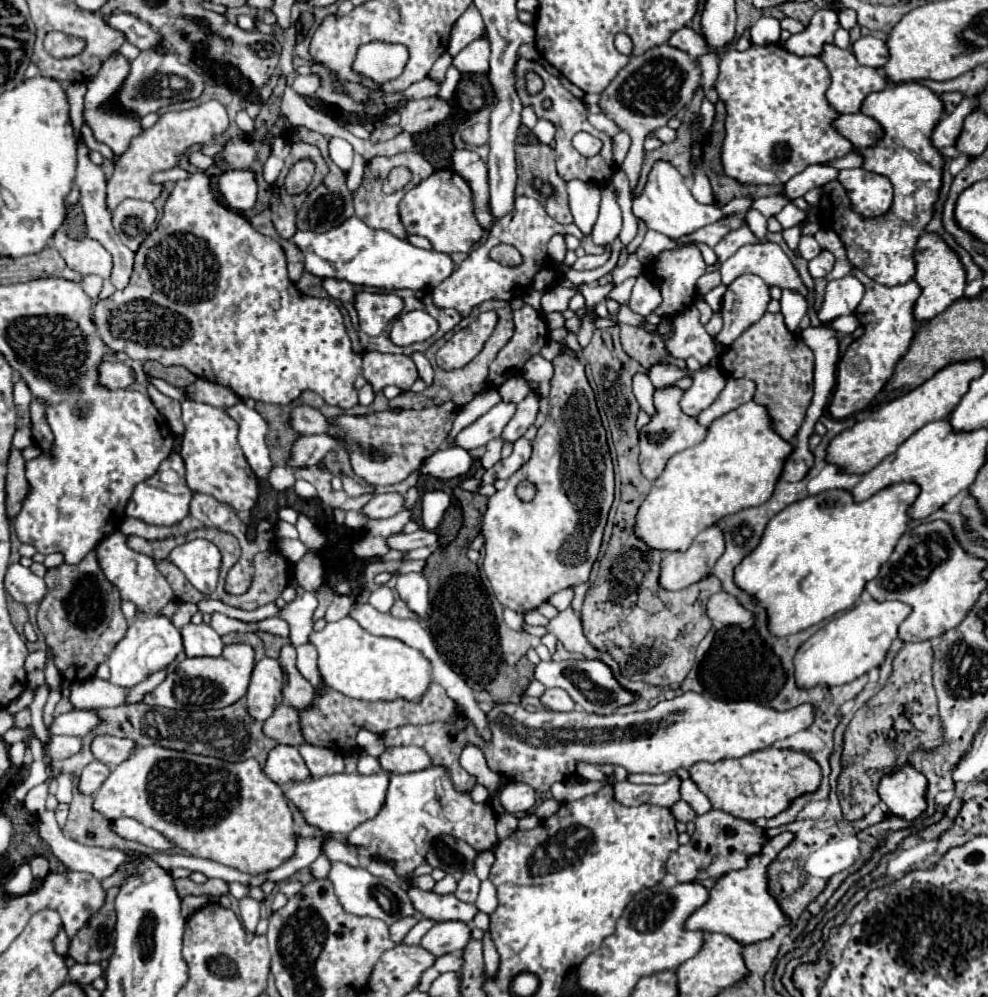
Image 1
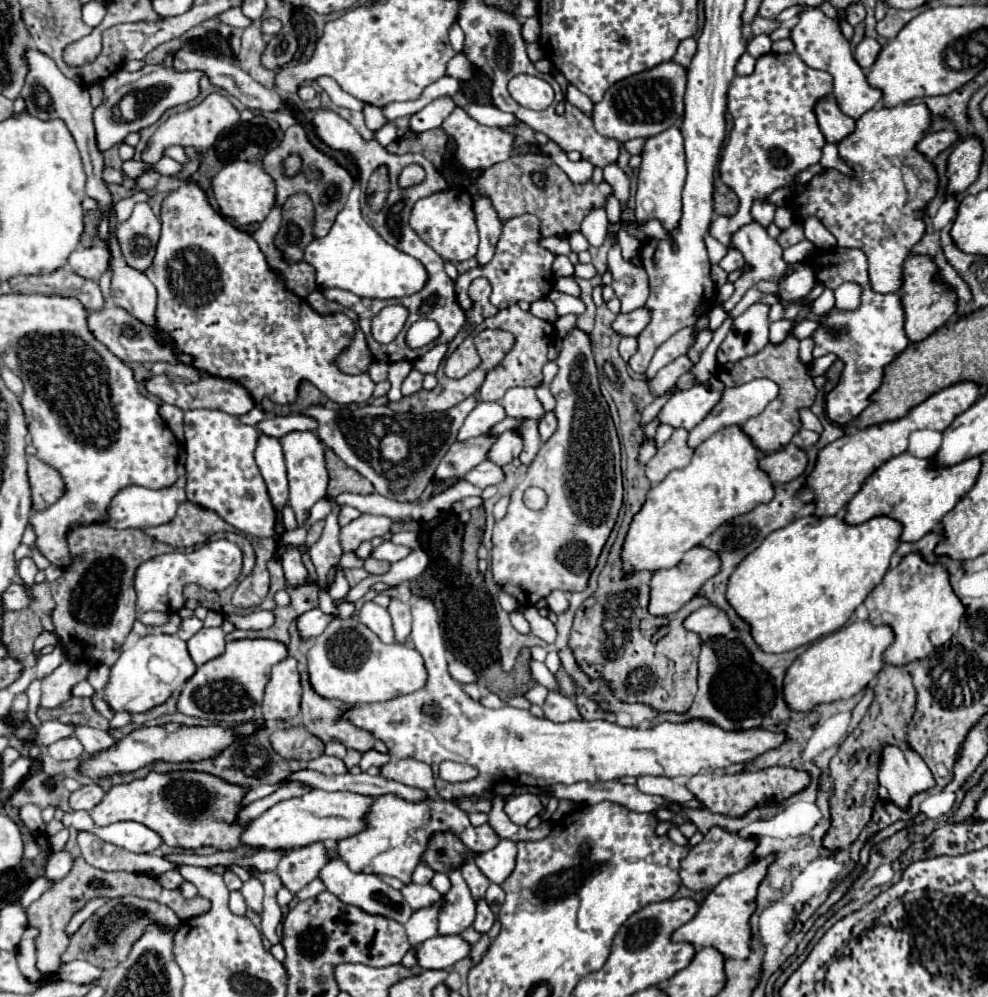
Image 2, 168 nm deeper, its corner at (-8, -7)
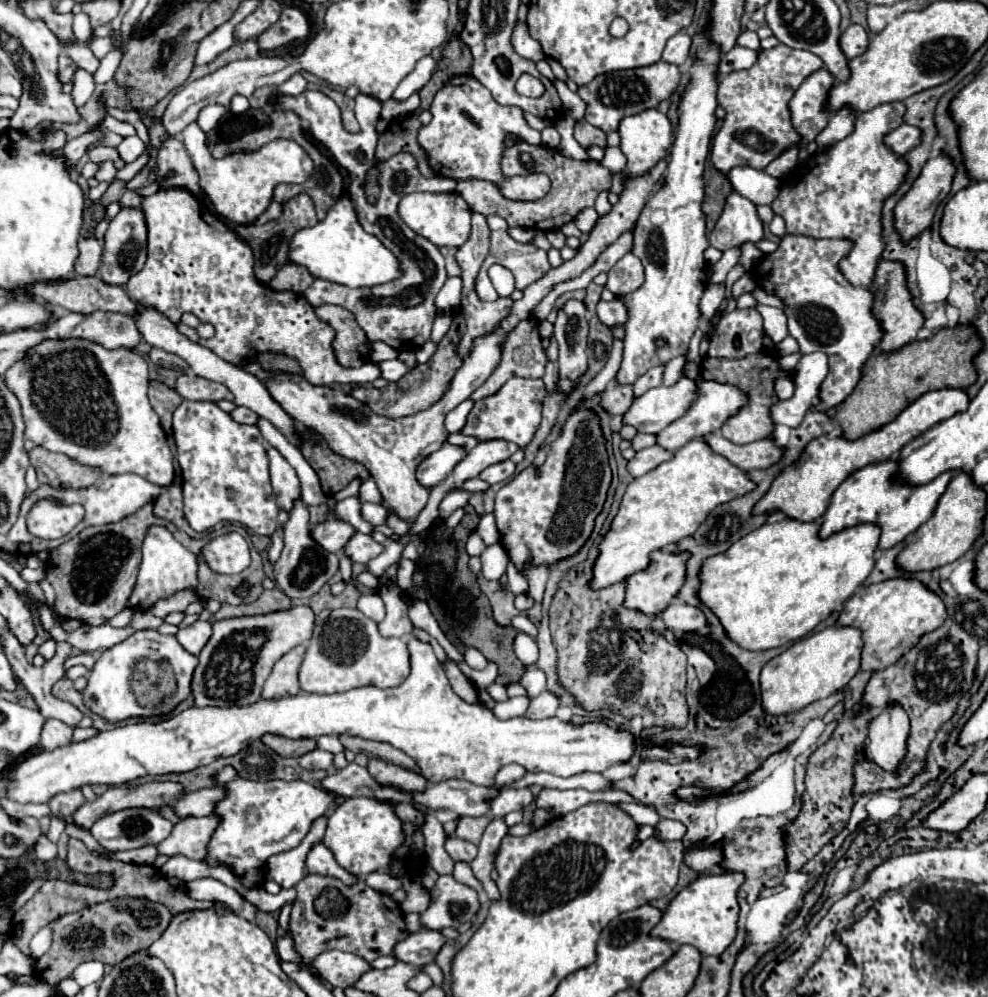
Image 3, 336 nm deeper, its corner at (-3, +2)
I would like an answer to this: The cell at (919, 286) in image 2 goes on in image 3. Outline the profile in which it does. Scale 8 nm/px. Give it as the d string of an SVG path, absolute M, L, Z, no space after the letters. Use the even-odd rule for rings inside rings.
M881 260L879 262L879 268L877 268L877 274L875 274L875 280L873 280L873 286L877 288L875 290L875 306L873 306L873 312L885 332L881 344L877 346L879 350L897 350L909 342L913 342L917 338L917 332L923 328L923 322L925 322L925 316L923 312L913 304L913 296L907 288L907 272L905 272L905 266L903 262L893 262L893 260Z

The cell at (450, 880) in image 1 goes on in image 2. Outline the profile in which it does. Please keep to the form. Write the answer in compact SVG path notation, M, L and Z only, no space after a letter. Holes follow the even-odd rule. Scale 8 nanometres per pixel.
M434 903L432 907L426 907L426 909L418 909L404 925L408 939L414 947L420 947L426 939L432 939L438 935L438 909L440 909L440 903Z

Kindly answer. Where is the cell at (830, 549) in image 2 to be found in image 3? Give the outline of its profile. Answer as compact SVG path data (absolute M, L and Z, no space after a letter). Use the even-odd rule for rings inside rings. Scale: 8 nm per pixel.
M785 518L775 524L763 524L725 554L711 556L701 568L699 598L709 606L727 630L727 636L745 650L769 650L807 636L819 622L831 616L869 576L875 566L875 548L881 528L877 524L857 524L829 538L819 536L817 522L799 522Z

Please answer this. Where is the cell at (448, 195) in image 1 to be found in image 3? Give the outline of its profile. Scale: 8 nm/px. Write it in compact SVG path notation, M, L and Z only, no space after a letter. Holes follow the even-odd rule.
M417 192L409 194L399 204L399 216L403 222L417 232L419 236L427 238L435 246L461 246L467 242L471 234L471 208L457 192L449 194L429 194L429 192Z

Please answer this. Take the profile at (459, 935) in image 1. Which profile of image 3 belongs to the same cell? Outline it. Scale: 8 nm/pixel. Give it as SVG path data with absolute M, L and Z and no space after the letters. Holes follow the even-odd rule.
M421 930L415 934L409 934L403 942L399 942L393 950L395 958L413 966L427 966L431 962L435 962L437 952L441 950L441 946L445 944L445 936L437 930Z

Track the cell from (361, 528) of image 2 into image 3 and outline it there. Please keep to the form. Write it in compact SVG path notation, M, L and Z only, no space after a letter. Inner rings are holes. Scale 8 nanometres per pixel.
M327 518L325 522L317 524L311 534L313 538L327 550L327 552L339 552L345 548L345 544L349 542L349 538L355 534L357 530L345 522L345 520L337 520L337 518Z

